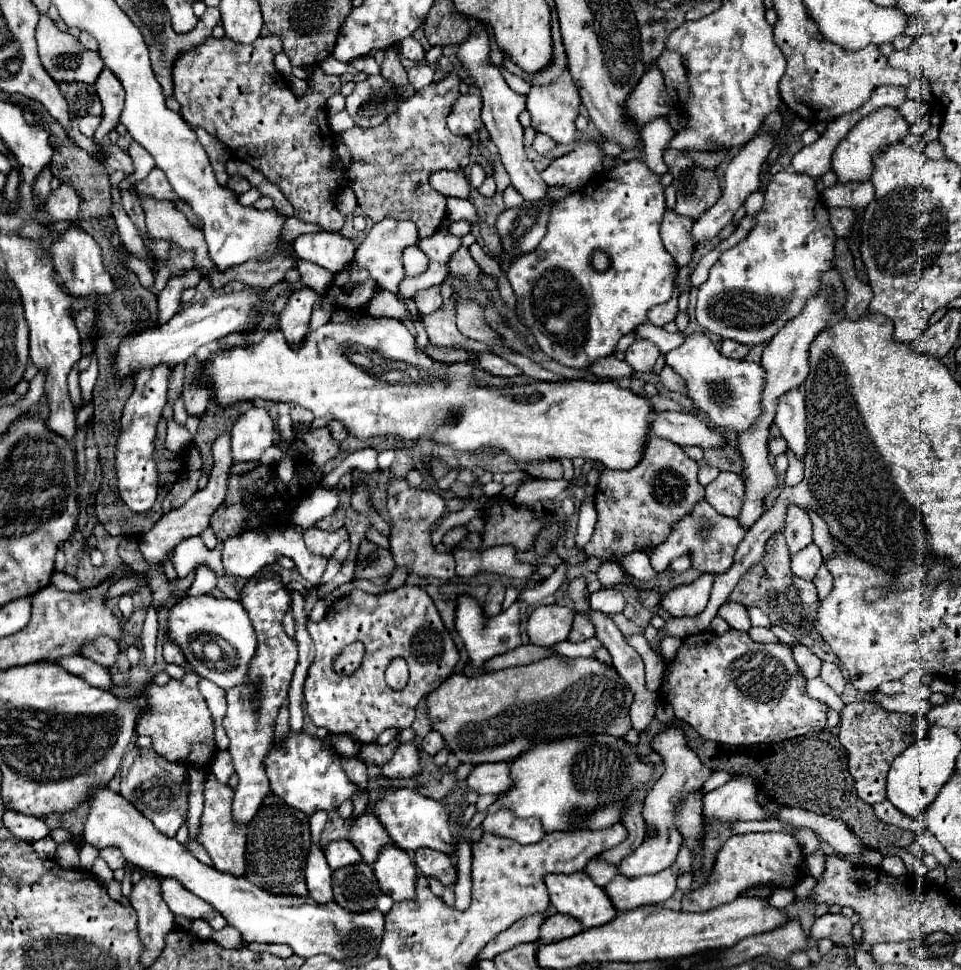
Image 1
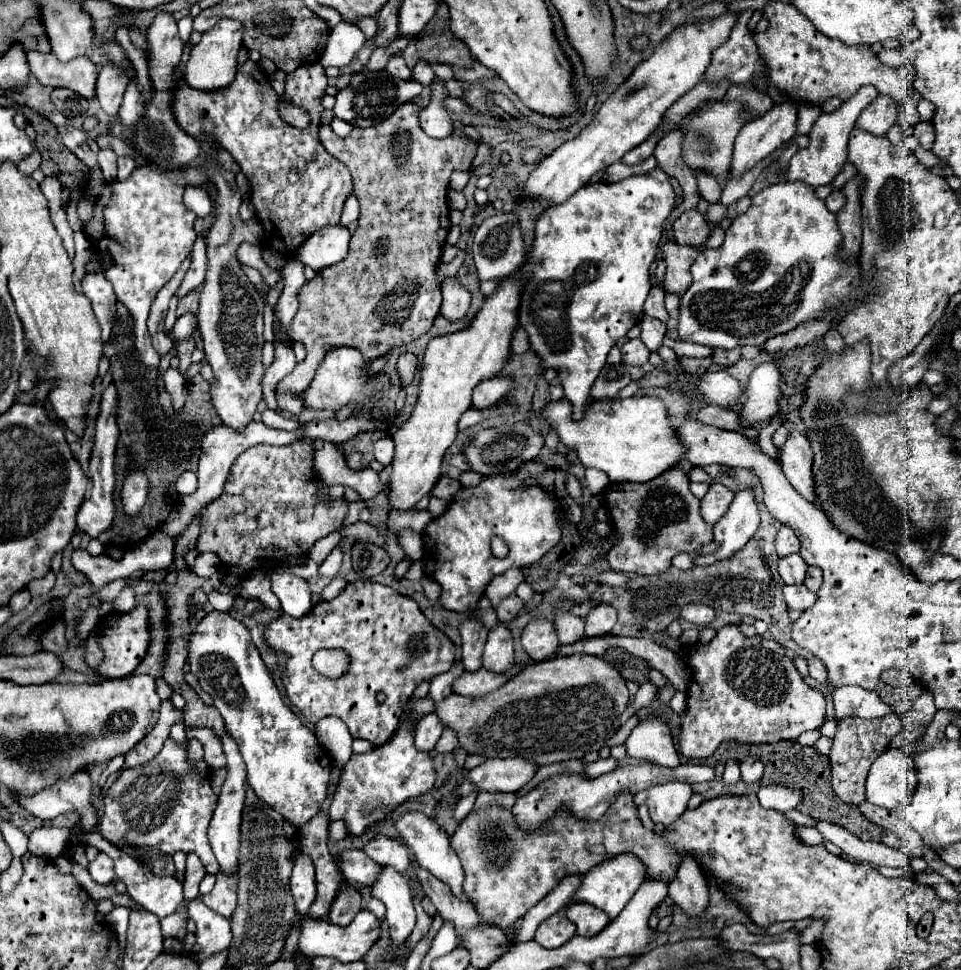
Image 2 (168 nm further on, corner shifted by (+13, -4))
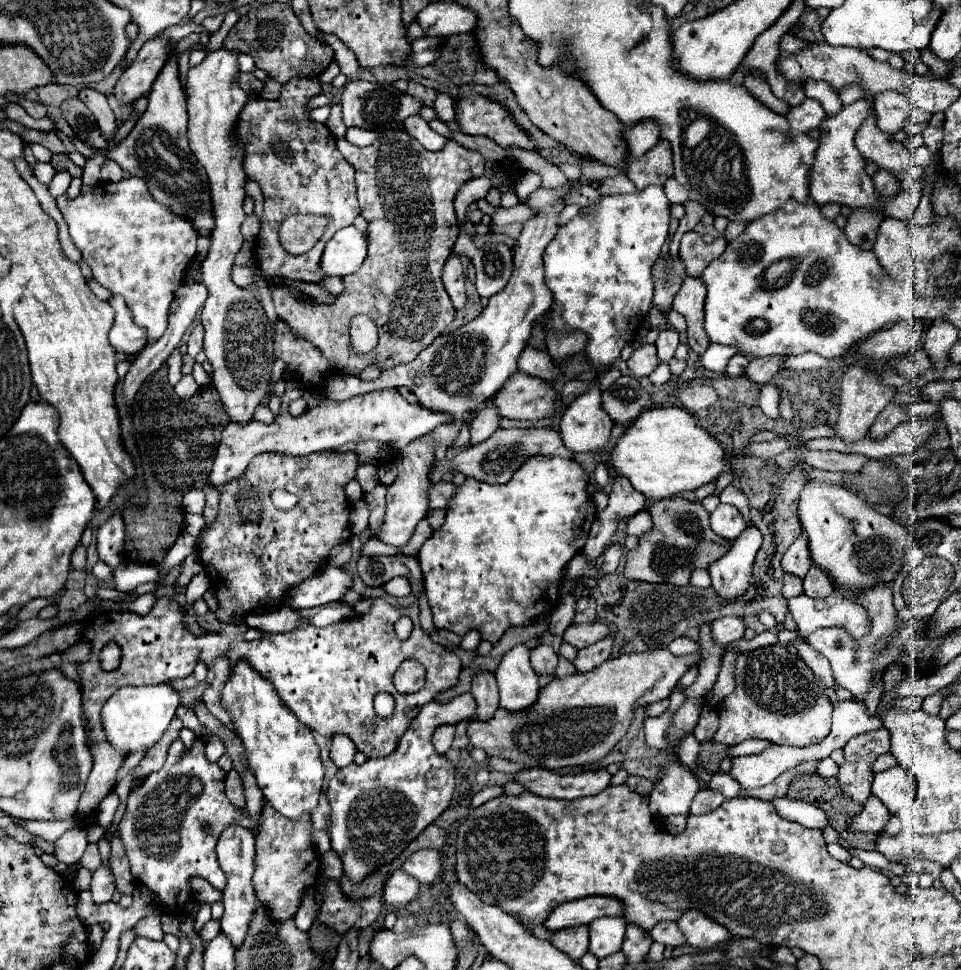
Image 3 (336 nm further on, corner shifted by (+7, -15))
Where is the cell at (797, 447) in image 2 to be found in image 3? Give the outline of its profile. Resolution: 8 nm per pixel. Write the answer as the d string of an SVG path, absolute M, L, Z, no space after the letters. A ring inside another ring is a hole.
M811 478L799 494L799 520L809 540L815 564L831 572L833 580L843 586L867 588L877 582L889 582L903 566L909 548L911 530L889 516L875 512L863 498L851 494L839 484Z

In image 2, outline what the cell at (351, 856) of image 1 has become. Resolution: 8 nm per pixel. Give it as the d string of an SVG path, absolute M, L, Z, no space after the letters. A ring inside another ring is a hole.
M343 851L337 861L347 881L357 885L367 885L367 887L371 887L377 881L383 869L383 865L369 859L363 851Z

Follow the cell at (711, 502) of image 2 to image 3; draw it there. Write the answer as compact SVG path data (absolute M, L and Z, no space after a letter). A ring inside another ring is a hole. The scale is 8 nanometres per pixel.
M719 504L715 508L715 512L711 512L711 528L715 534L727 538L727 540L735 540L743 528L745 528L745 518L739 512L737 506L731 504Z

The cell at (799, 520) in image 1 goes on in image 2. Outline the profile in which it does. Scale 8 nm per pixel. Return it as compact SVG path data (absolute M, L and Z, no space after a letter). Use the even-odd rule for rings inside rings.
M783 525L781 531L777 533L775 545L777 545L779 557L787 557L787 555L791 555L791 553L799 553L799 541L797 541L797 535L795 535L793 529L789 529L787 525Z

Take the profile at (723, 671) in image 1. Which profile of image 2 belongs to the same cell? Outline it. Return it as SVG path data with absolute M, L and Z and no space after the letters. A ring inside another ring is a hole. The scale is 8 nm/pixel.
M725 625L717 631L715 639L707 645L691 645L689 647L689 665L695 669L695 675L693 675L693 681L695 685L689 685L689 691L687 691L687 709L685 713L681 715L681 723L683 723L683 731L679 735L679 749L681 753L687 757L687 759L707 759L715 753L715 749L719 747L719 743L727 741L727 739L735 739L739 743L773 743L773 741L779 741L779 739L797 739L801 733L805 731L813 731L813 729L819 729L825 721L825 695L819 691L819 689L813 689L809 687L803 677L799 675L799 671L795 669L793 665L793 659L787 657L785 649L777 643L777 641L771 641L771 639L765 639L765 637L745 637L737 625Z

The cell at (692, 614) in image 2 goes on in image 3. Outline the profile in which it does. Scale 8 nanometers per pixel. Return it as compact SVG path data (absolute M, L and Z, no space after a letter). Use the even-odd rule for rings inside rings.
M727 616L727 618L719 618L719 620L711 622L711 638L723 646L739 640L743 636L743 632L745 632L743 620L735 618L735 616Z

